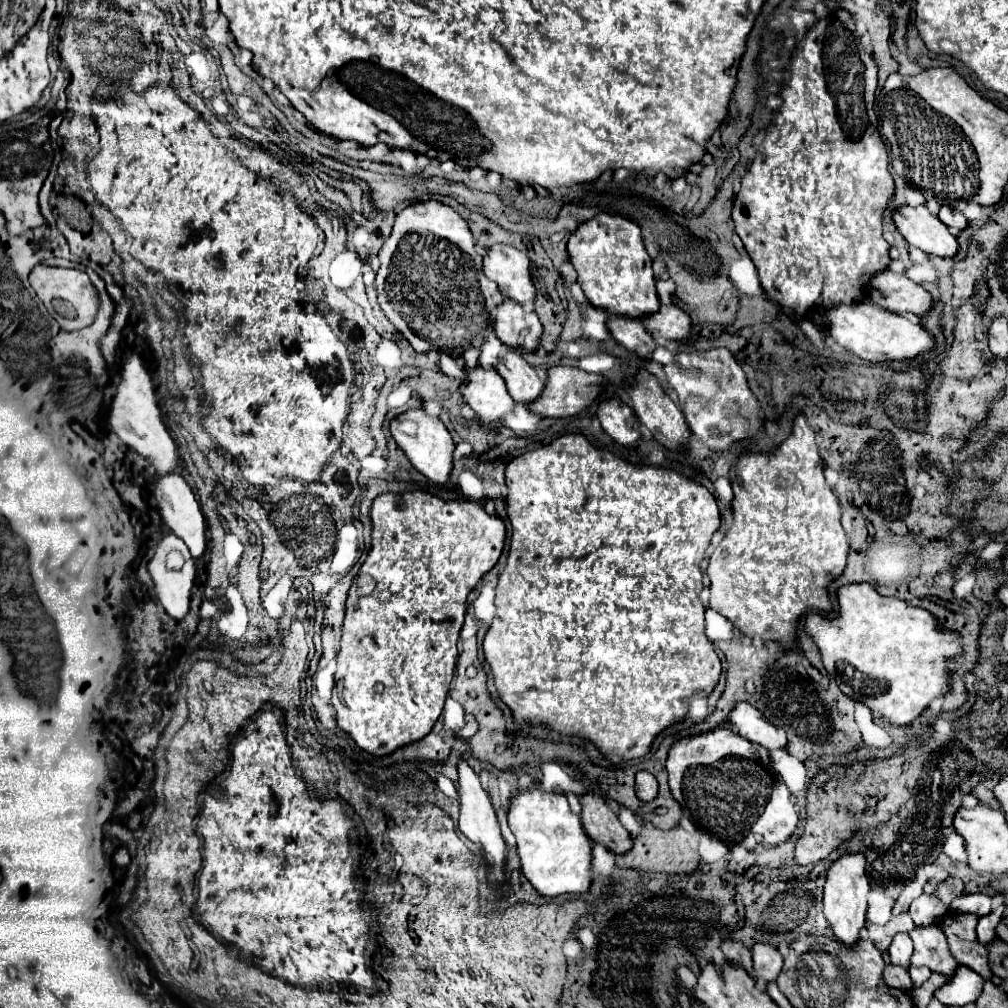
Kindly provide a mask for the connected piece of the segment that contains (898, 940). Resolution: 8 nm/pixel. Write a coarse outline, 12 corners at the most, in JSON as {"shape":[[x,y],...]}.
{"shape":[[908,933],[892,937],[888,953],[892,963],[908,967],[912,941]]}

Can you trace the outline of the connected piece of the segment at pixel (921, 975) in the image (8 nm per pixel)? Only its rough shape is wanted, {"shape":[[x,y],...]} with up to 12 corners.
{"shape":[[910,967],[916,987],[922,985],[932,971],[928,967]]}

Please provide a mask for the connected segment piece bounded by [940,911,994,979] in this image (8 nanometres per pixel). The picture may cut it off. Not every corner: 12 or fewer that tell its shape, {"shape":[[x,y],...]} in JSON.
{"shape":[[948,911],[940,923],[952,957],[992,979],[972,913]]}

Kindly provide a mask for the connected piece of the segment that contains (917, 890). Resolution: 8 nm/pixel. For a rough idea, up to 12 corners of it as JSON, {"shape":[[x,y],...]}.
{"shape":[[916,873],[904,883],[892,915],[908,911],[912,899],[923,892],[926,875]]}

